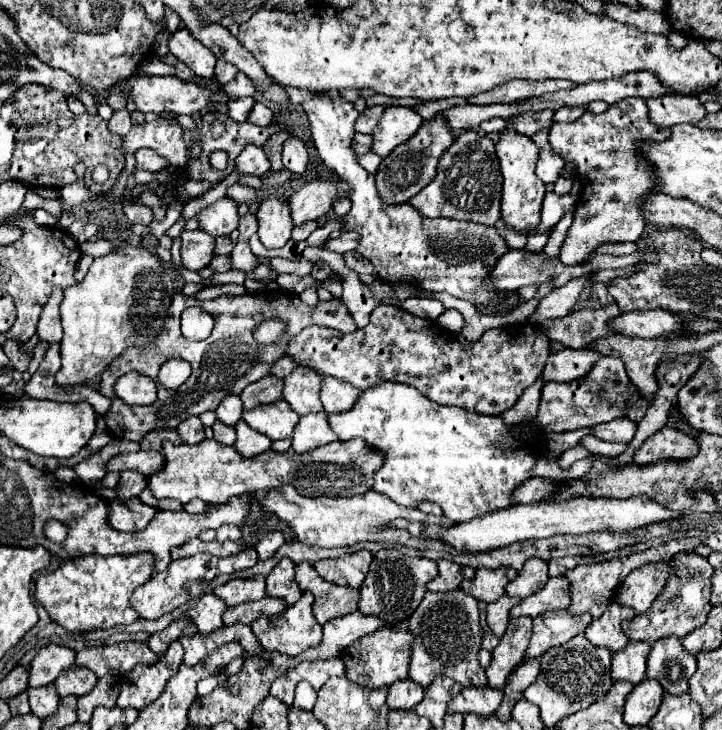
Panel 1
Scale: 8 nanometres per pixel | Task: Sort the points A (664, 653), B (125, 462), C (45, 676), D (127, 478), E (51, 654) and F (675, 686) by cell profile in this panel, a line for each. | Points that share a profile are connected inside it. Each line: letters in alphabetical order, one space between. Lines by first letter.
A F
B
C E
D

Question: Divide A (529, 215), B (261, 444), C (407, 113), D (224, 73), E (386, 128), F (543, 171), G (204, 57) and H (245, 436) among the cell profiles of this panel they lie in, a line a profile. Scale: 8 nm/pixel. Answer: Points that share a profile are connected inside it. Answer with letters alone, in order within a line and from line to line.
A
B H
C E
D
F
G

